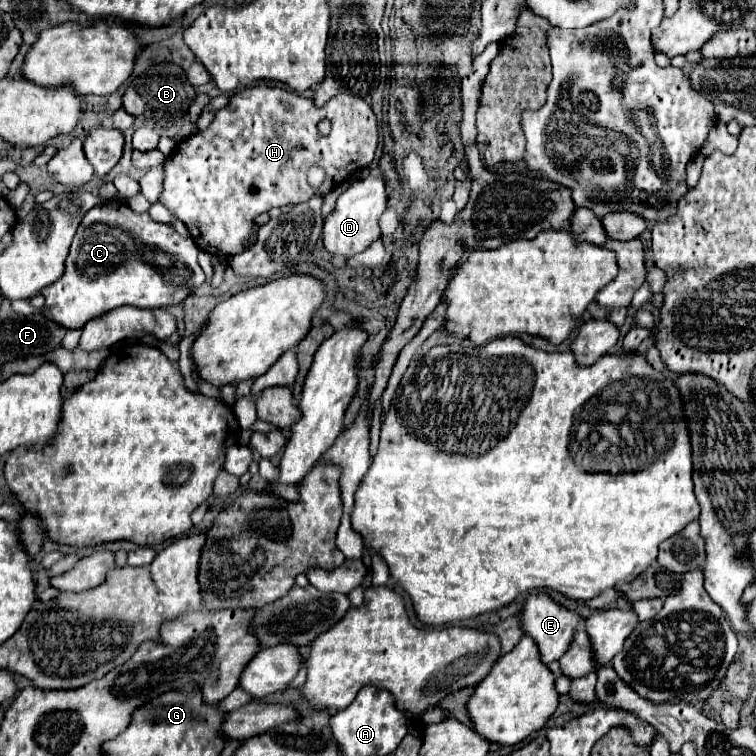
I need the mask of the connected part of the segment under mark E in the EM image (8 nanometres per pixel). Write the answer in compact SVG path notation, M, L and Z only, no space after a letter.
M538 593L538 595L526 597L524 611L522 611L522 627L538 643L544 663L554 663L566 653L566 647L570 647L570 639L574 639L574 631L578 631L578 627L582 623L584 623L582 615L562 607L548 593Z

